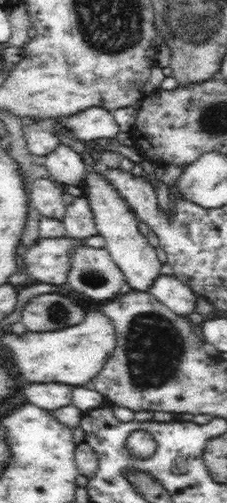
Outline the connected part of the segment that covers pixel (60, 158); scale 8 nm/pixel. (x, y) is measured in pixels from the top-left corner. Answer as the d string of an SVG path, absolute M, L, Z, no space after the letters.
M61 143L45 156L44 169L49 174L48 179L62 187L80 186L87 173L81 156Z

